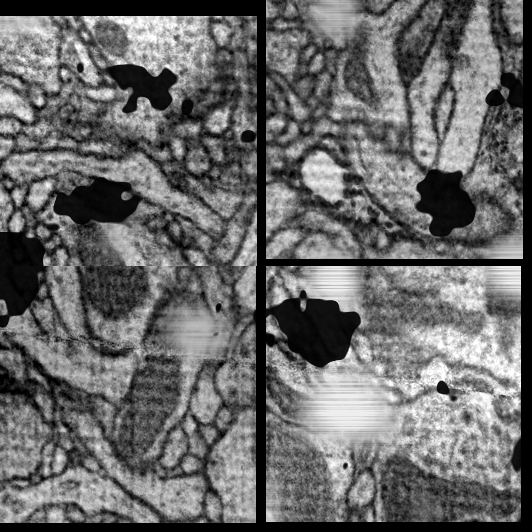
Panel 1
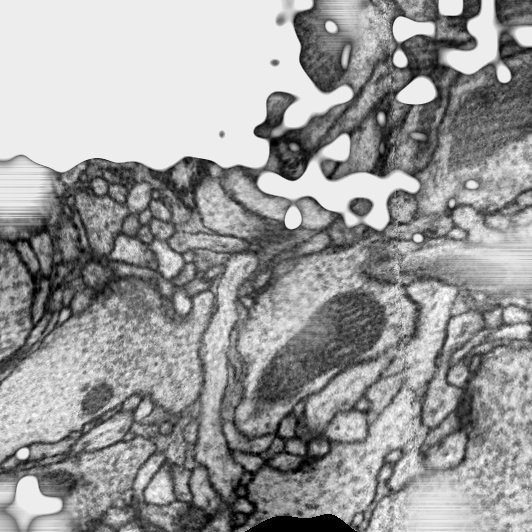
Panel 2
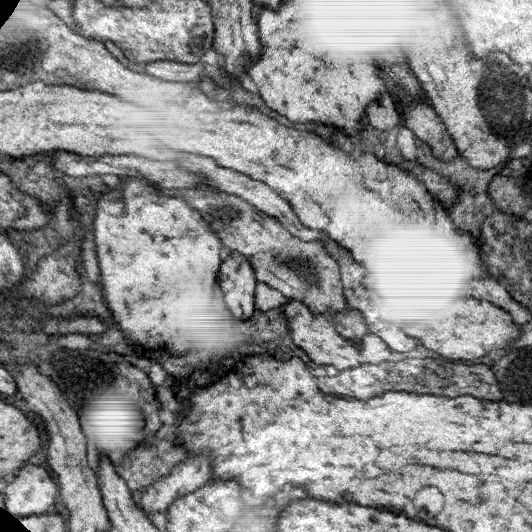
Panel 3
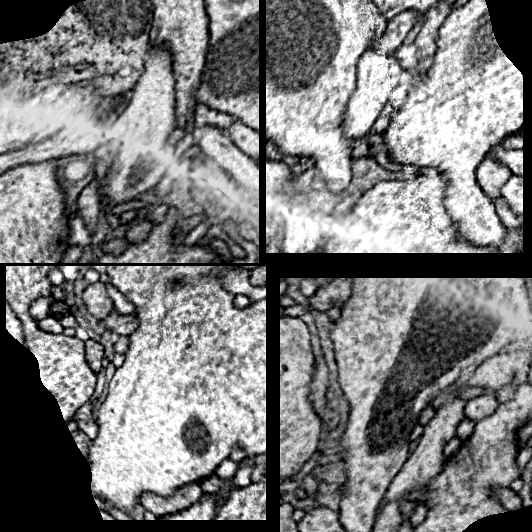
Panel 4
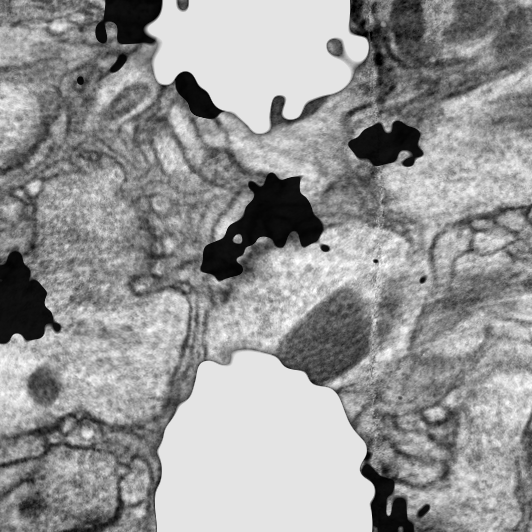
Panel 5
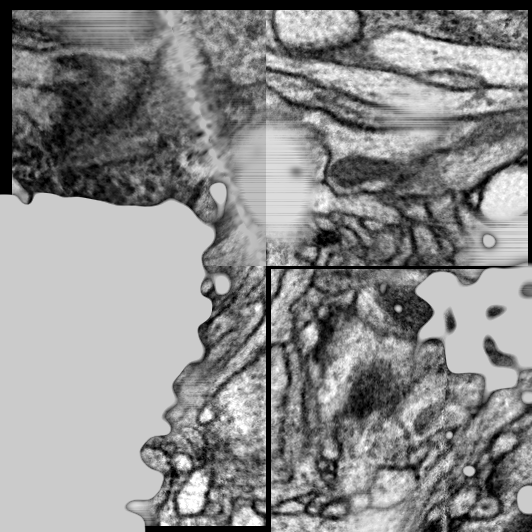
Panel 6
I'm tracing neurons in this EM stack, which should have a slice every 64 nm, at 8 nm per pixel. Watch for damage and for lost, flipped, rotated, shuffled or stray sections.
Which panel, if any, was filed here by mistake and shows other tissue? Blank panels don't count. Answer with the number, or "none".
3

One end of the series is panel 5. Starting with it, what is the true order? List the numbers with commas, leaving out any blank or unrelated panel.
5, 4, 2, 1, 6

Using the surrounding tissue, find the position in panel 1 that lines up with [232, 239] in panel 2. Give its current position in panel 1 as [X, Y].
[247, 228]

